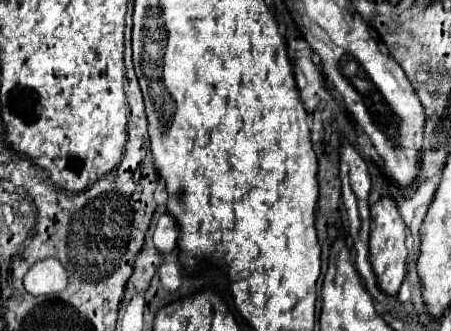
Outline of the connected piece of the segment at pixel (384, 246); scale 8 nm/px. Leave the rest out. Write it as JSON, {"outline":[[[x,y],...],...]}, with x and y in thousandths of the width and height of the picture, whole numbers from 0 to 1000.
{"outline":[[[865,592],[838,598],[820,622],[825,647],[825,683],[820,683],[820,798],[825,816],[838,840],[838,864],[856,888],[878,888],[896,834],[900,834],[900,779],[905,779],[905,749],[900,749],[900,677],[878,628],[878,610]]]}

